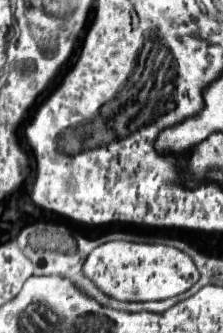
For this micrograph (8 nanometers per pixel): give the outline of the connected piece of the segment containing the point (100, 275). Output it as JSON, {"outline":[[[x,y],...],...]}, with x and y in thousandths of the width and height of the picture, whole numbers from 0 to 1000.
{"outline":[[[475,727],[422,745],[377,787],[377,823],[484,889],[556,907],[610,901],[744,901],[834,877],[897,823],[861,775],[780,739],[628,733],[628,727]]]}

